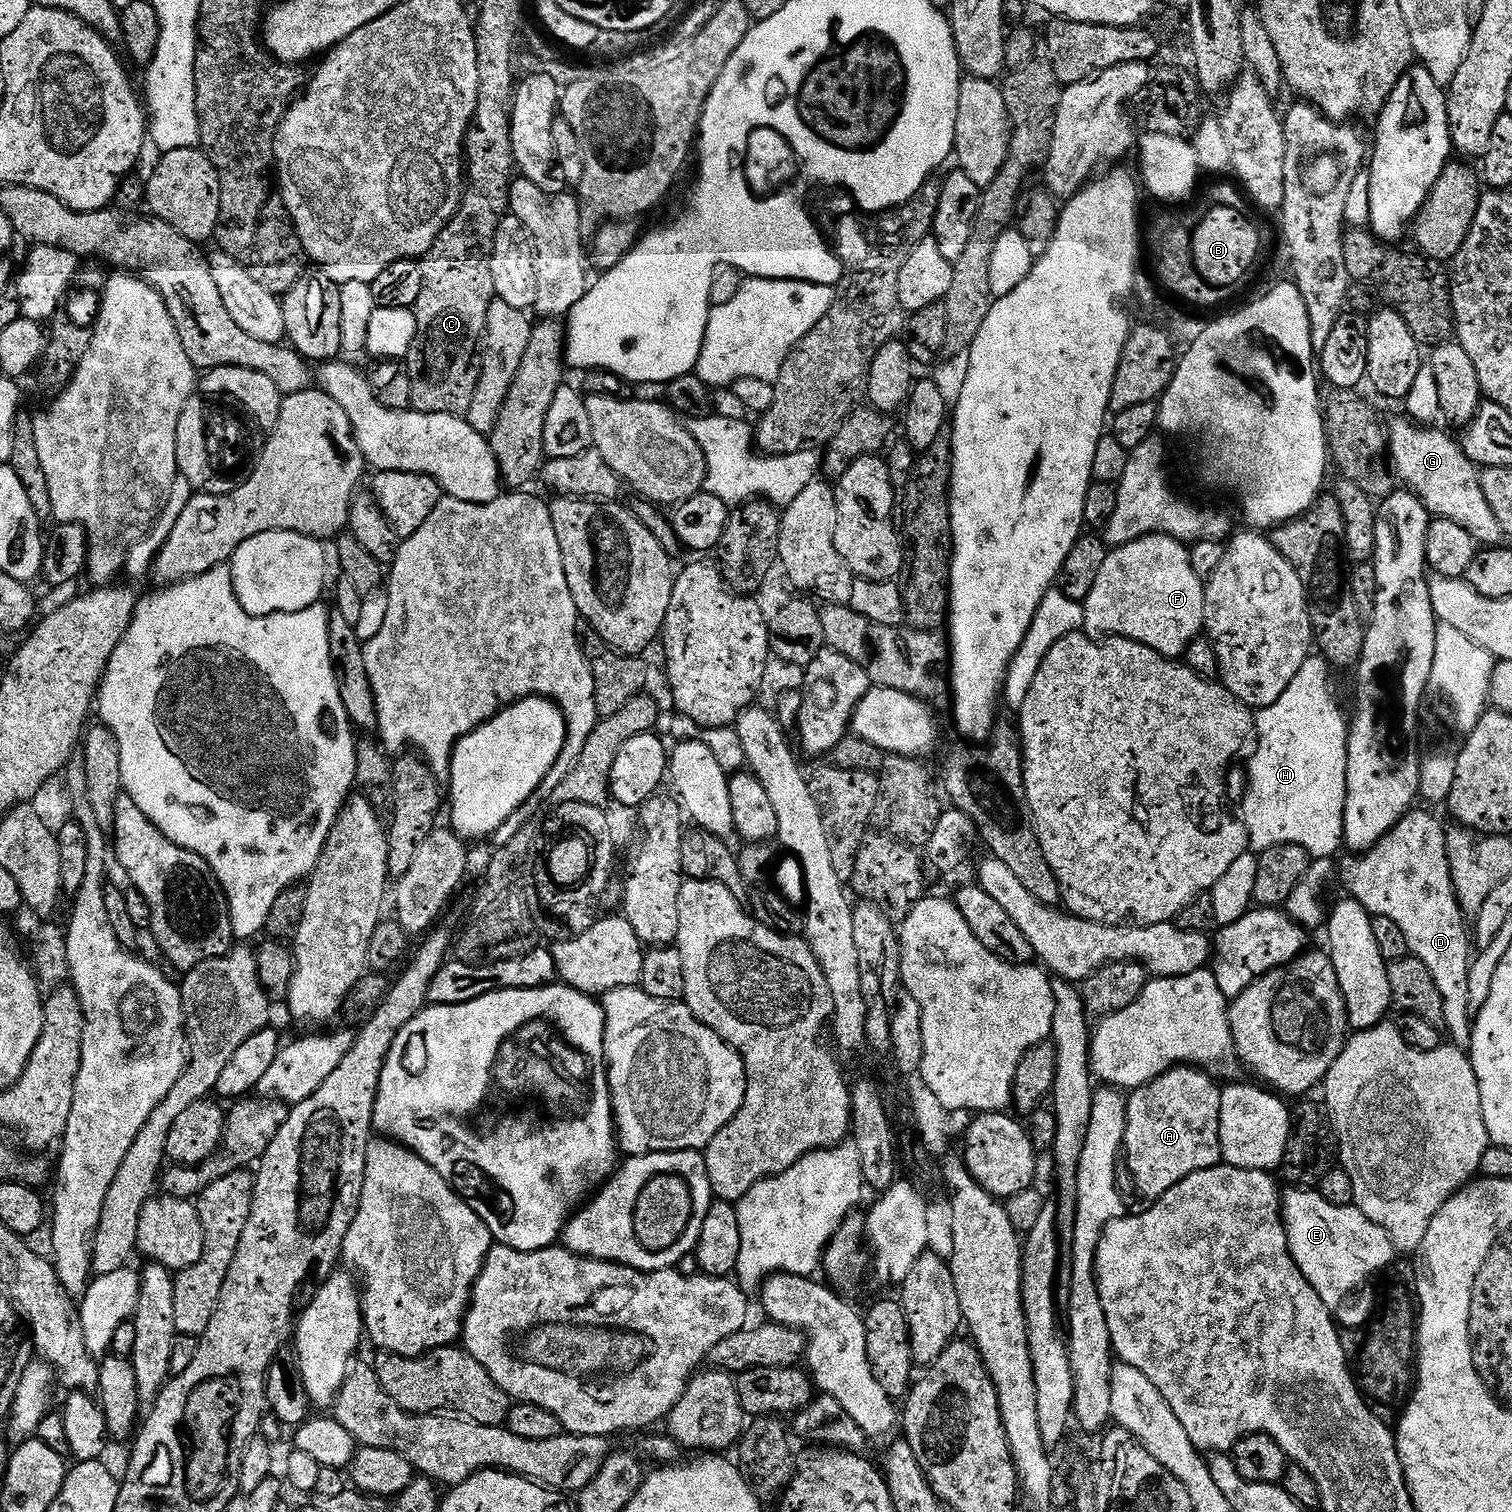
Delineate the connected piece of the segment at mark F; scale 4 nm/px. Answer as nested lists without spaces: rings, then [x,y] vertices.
[[[1143,536],[1120,548],[1112,548],[1094,581],[1094,590],[1083,600],[1083,631],[1093,638],[1119,638],[1150,646],[1158,655],[1176,662],[1204,632],[1204,590],[1206,584],[1190,566],[1188,548],[1172,536]]]

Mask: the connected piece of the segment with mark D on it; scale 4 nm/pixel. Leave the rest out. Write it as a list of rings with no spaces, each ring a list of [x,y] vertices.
[[[1413,810],[1385,834],[1370,851],[1363,854],[1345,855],[1345,860],[1338,864],[1338,880],[1344,883],[1344,888],[1351,899],[1363,906],[1371,917],[1381,916],[1390,918],[1402,930],[1408,943],[1411,955],[1430,970],[1430,978],[1434,978],[1434,986],[1438,986],[1438,994],[1442,994],[1442,1014],[1444,1015],[1443,1027],[1453,1045],[1465,1050],[1472,1047],[1472,1025],[1474,1013],[1470,1010],[1470,952],[1468,956],[1468,944],[1470,948],[1470,928],[1466,923],[1464,911],[1456,901],[1454,882],[1450,874],[1450,862],[1446,842],[1448,832],[1428,812]]]

